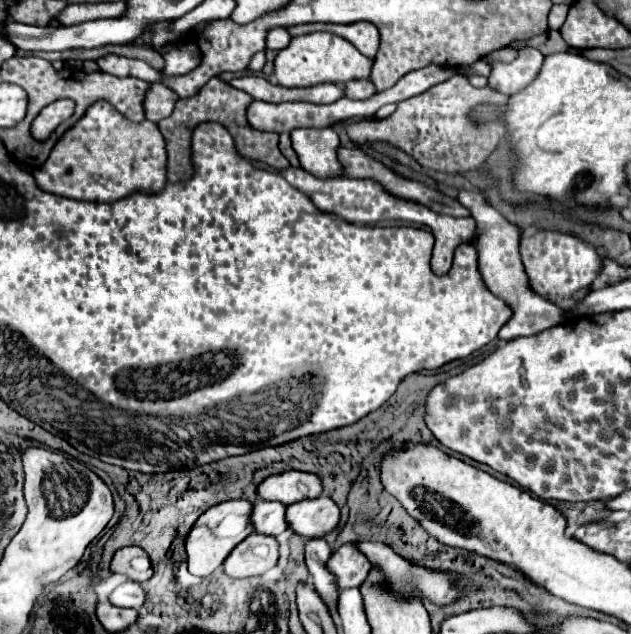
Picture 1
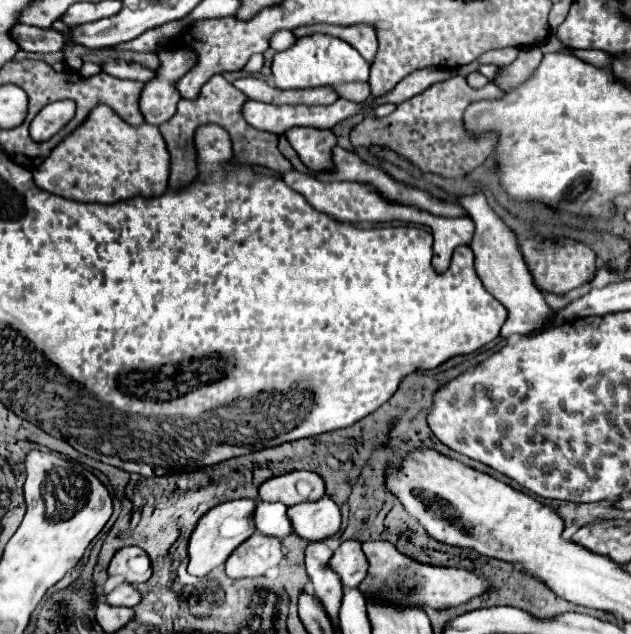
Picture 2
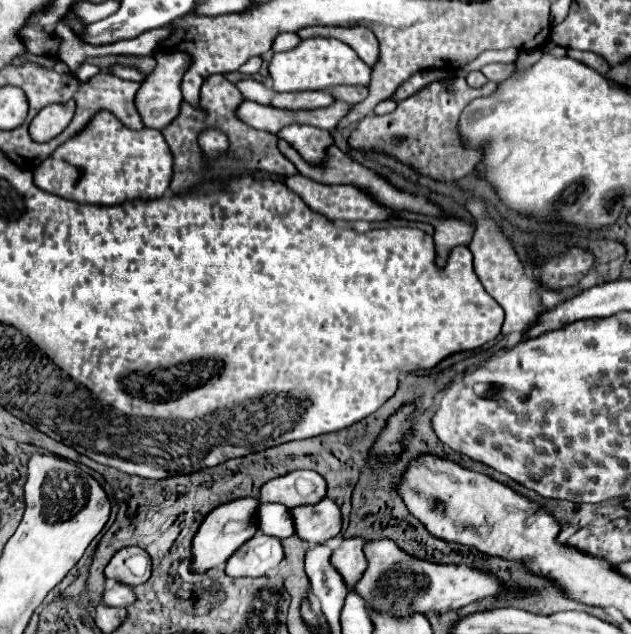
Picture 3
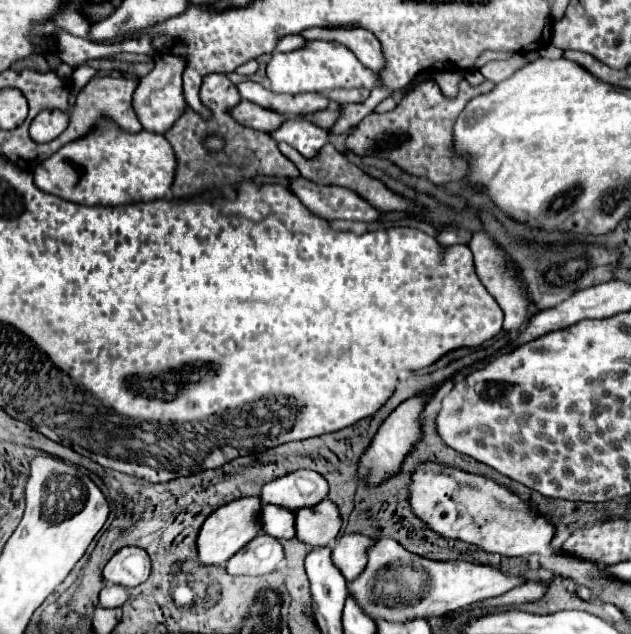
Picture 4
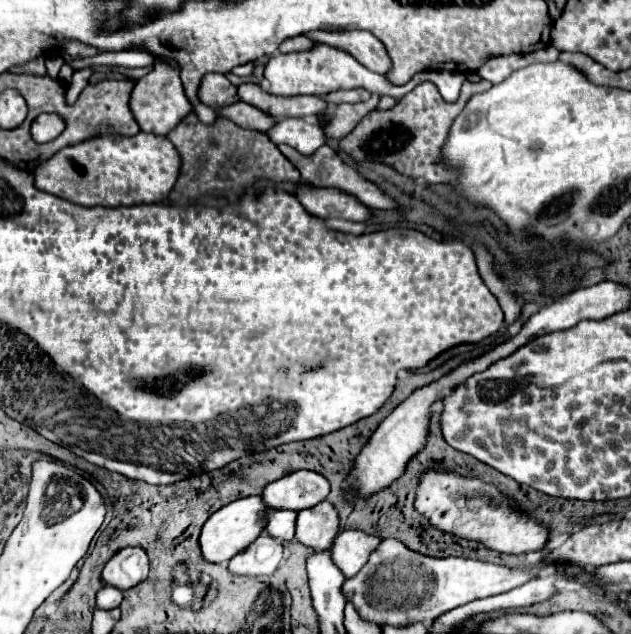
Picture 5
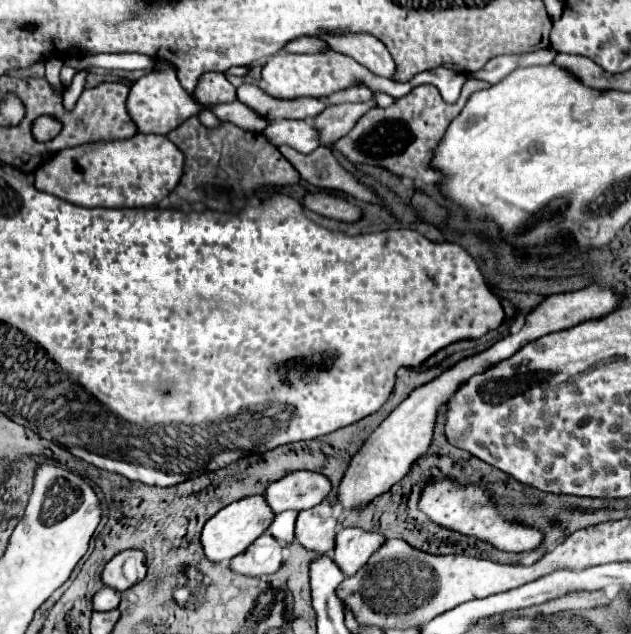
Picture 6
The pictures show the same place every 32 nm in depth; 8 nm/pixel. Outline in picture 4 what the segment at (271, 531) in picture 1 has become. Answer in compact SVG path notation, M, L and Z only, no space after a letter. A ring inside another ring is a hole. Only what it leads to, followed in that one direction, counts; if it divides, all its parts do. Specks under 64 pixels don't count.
M264 504L260 510L260 524L262 532L268 536L274 536L278 540L288 540L294 536L294 512L274 506L274 504Z

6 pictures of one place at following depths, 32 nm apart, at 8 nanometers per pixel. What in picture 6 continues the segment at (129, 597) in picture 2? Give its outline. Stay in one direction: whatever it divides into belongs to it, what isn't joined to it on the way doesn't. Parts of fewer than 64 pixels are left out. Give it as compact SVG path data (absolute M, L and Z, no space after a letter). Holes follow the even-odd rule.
M104 586L100 592L94 596L94 610L114 610L120 604L120 592L114 588Z

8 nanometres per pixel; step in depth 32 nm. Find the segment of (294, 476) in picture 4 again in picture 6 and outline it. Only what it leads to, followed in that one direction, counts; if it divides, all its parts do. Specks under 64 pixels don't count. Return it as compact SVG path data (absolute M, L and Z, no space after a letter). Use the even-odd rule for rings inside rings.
M300 470L272 482L264 492L264 500L272 512L302 512L320 504L330 494L330 488L332 486L326 476L310 470Z

